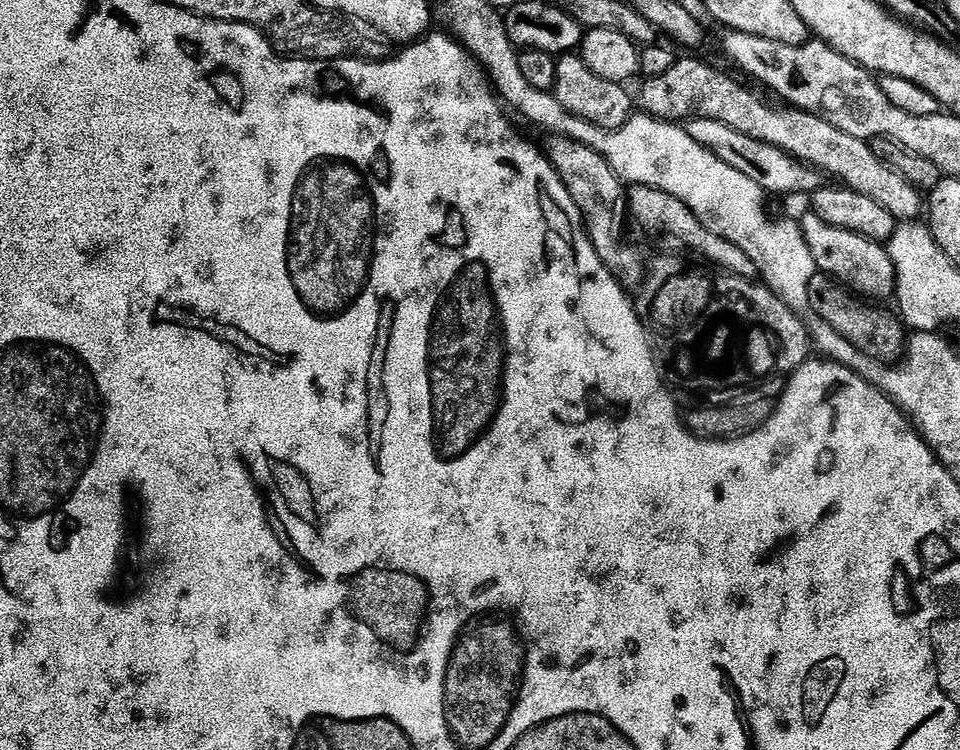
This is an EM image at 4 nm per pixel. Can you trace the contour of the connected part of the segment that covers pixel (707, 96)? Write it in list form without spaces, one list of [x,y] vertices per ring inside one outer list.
[[[677,59],[666,74],[650,77],[641,84],[640,96],[638,92],[639,107],[641,104],[644,107],[641,109],[656,120],[687,122],[694,118],[714,118],[718,122],[726,122],[726,126],[734,126],[734,130],[742,130],[742,134],[750,134],[752,138],[778,146],[797,160],[823,173],[837,176],[840,179],[837,181],[843,187],[852,188],[858,194],[866,194],[866,198],[874,198],[878,206],[886,206],[886,210],[890,210],[898,222],[915,220],[921,215],[921,189],[910,186],[902,174],[879,160],[869,141],[854,138],[809,112],[770,108],[750,89],[743,88],[726,73],[700,60]]]

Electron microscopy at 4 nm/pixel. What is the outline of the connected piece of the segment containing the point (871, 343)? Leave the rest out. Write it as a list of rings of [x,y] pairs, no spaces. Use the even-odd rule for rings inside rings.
[[[817,274],[810,278],[808,291],[808,307],[820,320],[825,320],[846,342],[850,342],[862,354],[875,360],[896,362],[906,351],[906,328],[899,315],[883,312],[883,307],[873,306],[863,299],[857,298],[848,288],[841,286],[828,275]]]

